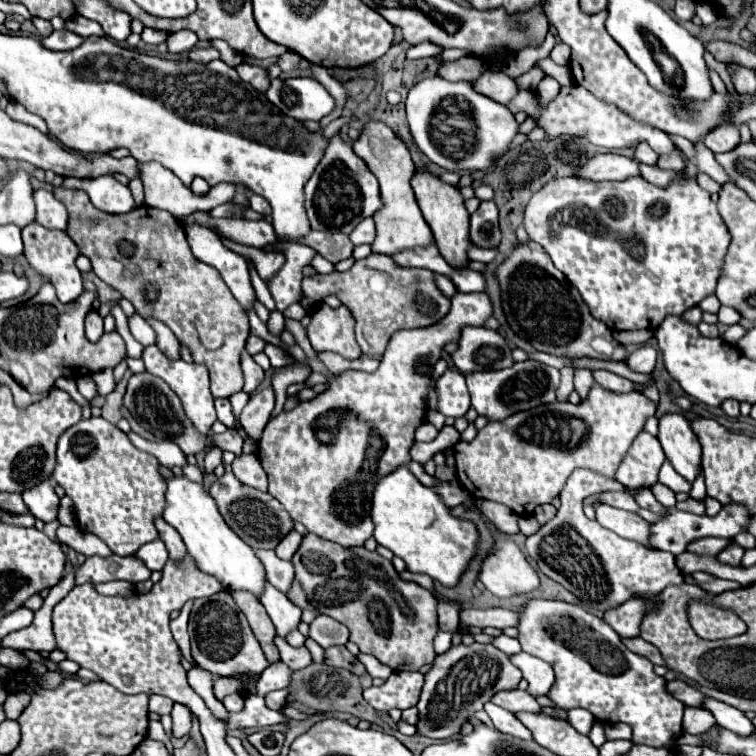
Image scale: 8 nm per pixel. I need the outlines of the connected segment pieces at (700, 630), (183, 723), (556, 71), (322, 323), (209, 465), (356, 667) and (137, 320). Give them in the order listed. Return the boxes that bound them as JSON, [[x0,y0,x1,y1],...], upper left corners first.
[[689,602,745,640],[171,702,193,738],[536,57,574,86],[309,302,361,360],[205,446,221,474],[325,646,365,676],[127,314,155,346]]

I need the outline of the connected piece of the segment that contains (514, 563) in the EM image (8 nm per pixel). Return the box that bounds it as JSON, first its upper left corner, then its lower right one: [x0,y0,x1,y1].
[479,536,541,598]

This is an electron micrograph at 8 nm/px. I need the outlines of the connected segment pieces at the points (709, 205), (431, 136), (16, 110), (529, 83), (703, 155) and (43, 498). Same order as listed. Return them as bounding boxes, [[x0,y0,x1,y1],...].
[[525,176,731,332],[405,74,519,172],[5,100,47,134],[515,68,543,92],[693,140,729,184],[23,480,59,524]]

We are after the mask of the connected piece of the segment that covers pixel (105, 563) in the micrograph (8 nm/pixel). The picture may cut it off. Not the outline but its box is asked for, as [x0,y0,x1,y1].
[75,554,151,584]

